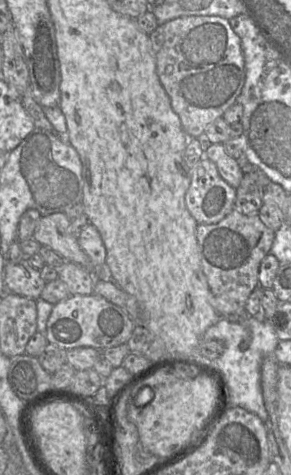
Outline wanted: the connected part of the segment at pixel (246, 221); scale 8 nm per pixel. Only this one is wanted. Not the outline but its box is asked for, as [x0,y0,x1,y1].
[196,209,275,316]

